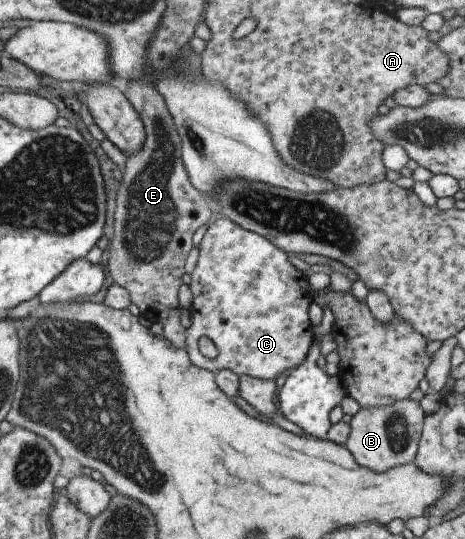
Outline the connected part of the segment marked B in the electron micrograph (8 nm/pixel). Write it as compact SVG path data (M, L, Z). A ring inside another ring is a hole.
M409 398L386 406L359 408L348 422L349 433L343 447L355 463L374 472L413 462L425 416L419 402Z

